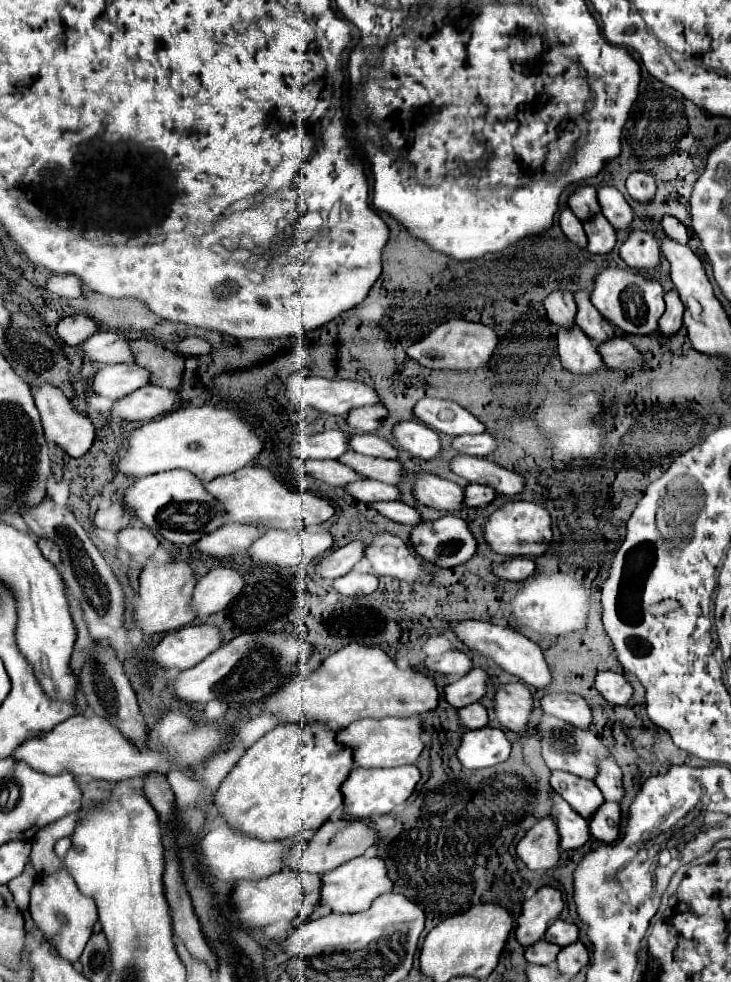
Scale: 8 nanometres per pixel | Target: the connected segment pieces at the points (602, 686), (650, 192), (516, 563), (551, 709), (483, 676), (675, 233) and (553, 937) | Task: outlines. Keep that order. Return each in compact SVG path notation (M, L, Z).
M603 671L595 675L595 689L609 701L609 703L617 703L623 705L631 699L633 689L631 685L625 681L623 675L613 673L613 671Z
M635 171L627 177L627 191L637 201L649 201L655 195L657 185L651 175L647 175L643 171Z
M507 559L499 565L491 565L491 571L499 579L507 581L525 581L535 573L535 563L529 559Z
M547 693L539 701L543 713L563 719L575 727L587 729L591 725L591 709L581 695L575 693Z
M471 669L465 677L447 685L443 689L445 693L443 697L451 707L457 707L457 709L471 705L485 695L485 683L487 683L487 673L483 669Z
M665 215L665 217L661 219L661 225L663 225L663 231L665 231L671 239L675 239L675 241L679 241L679 243L687 243L687 229L685 229L685 225L679 223L675 217Z
M557 919L557 921L545 931L543 941L553 943L553 945L559 945L559 947L567 947L567 945L575 943L577 937L579 937L579 931L577 931L577 925L575 925L575 923L565 923L563 919Z

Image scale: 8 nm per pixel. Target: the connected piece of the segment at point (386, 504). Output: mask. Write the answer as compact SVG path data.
M383 501L383 503L367 503L367 505L371 509L375 509L379 515L383 515L383 517L395 521L395 523L417 525L417 523L423 521L413 507L409 507L409 505L401 503L401 501Z

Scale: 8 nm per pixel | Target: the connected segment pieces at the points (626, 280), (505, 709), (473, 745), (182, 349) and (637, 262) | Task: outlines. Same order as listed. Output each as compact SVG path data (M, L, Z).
M605 267L597 273L593 281L591 303L595 309L615 327L635 333L635 335L649 335L657 329L657 321L665 311L663 301L663 287L659 281L645 277L639 271L631 271L629 267Z
M507 683L495 687L493 711L501 725L515 733L523 733L525 723L531 715L533 697L523 683Z
M481 727L475 731L465 731L461 735L461 745L457 747L457 759L465 769L485 769L507 761L511 753L511 743L501 729Z
M189 337L189 339L183 339L183 341L177 345L177 351L179 351L179 355L183 355L183 357L197 357L197 355L207 355L207 353L211 351L211 345L209 345L205 339Z
M639 229L629 231L629 237L619 247L619 255L631 269L639 271L653 269L661 261L659 241L649 231L639 231Z

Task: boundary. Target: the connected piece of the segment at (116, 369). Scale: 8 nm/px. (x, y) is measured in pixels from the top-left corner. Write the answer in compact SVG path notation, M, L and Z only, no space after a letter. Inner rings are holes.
M121 363L121 365L103 367L93 377L91 389L97 395L109 397L109 399L119 399L147 383L149 383L149 373L143 367L139 367L137 363Z

